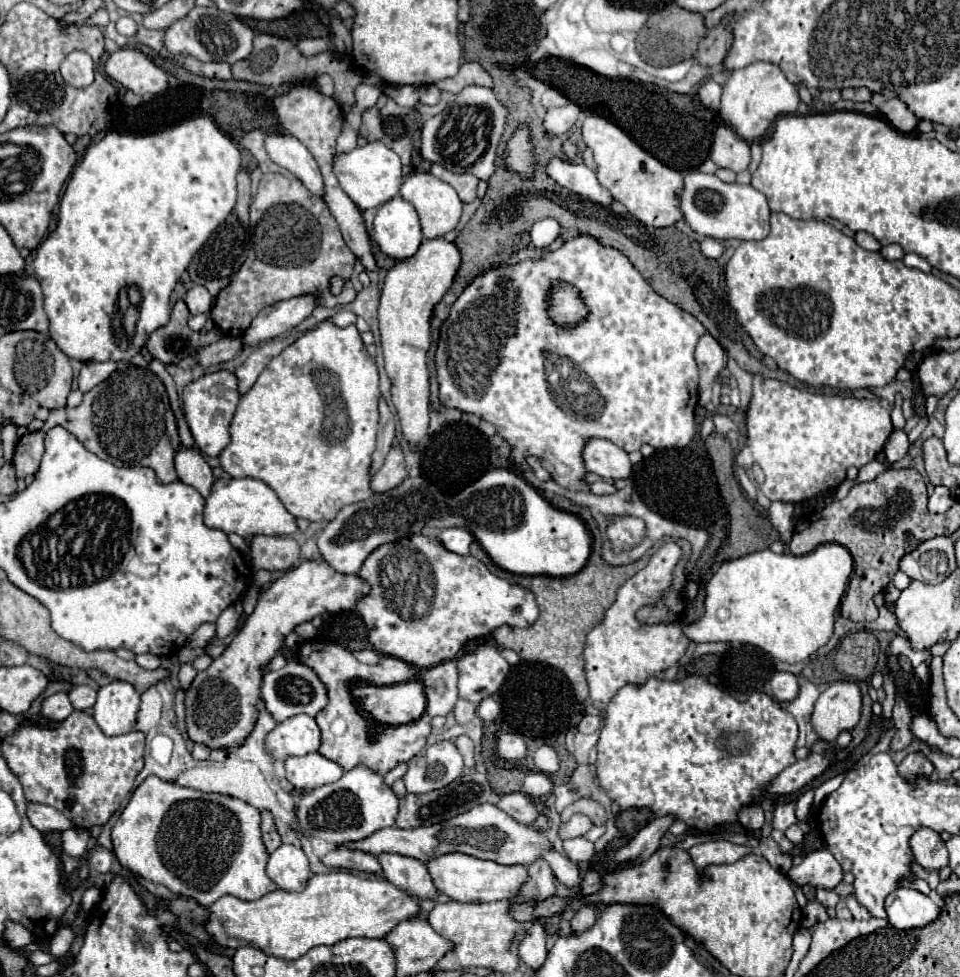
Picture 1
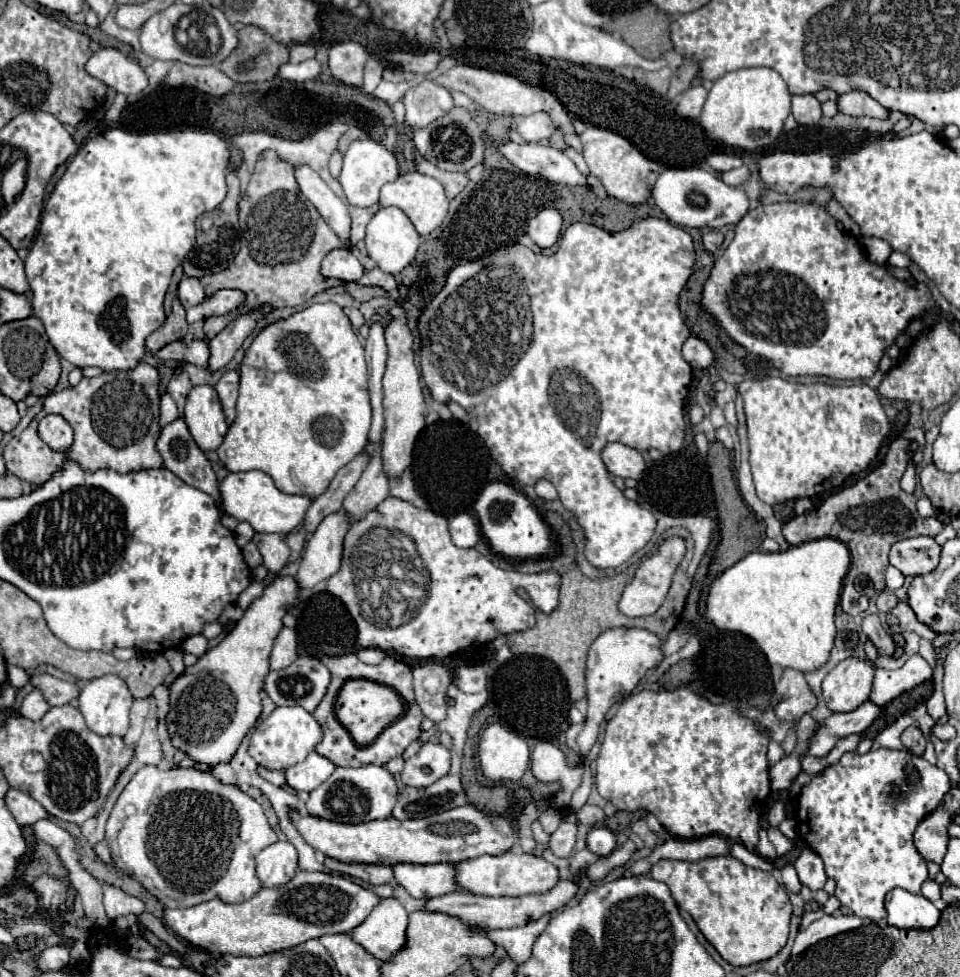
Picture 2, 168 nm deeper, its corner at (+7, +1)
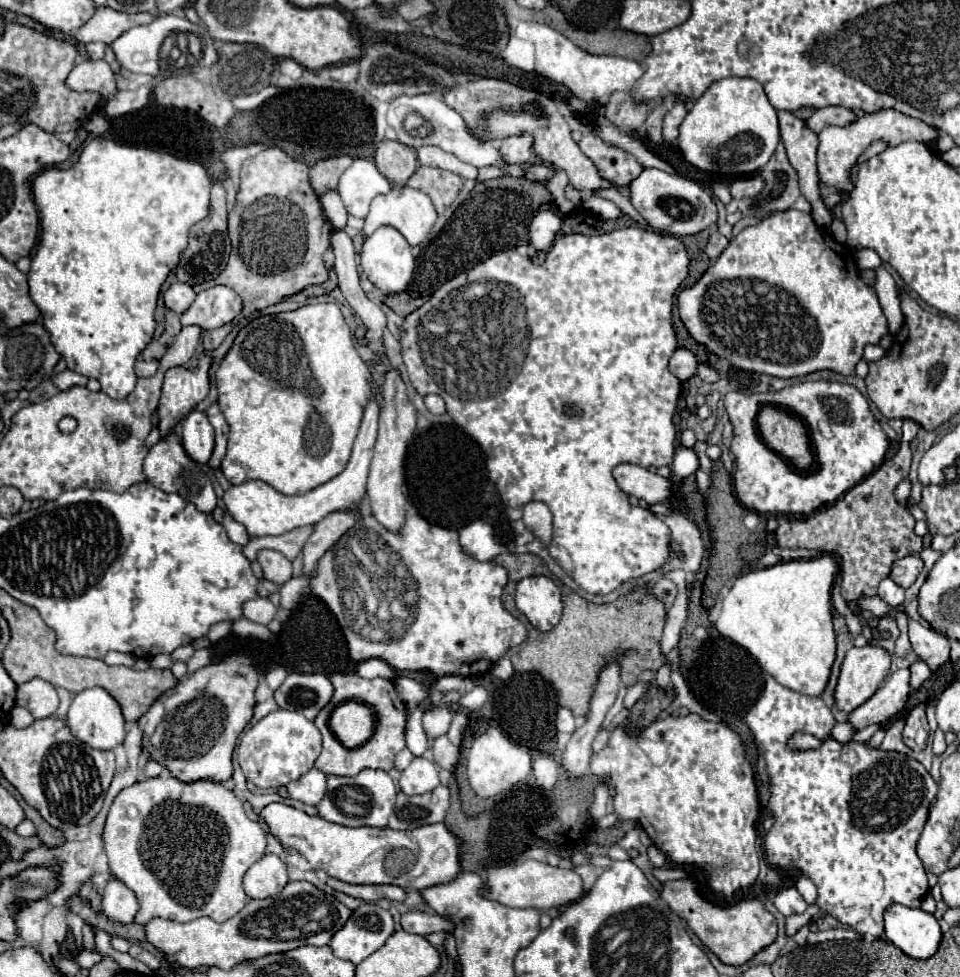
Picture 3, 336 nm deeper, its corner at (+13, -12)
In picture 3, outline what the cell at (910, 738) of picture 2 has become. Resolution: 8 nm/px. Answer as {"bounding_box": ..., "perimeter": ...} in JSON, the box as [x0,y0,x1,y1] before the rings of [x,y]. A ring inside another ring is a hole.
{"bounding_box":[903,703,929,751],"perimeter":[[[919,703],[917,707],[913,707],[907,717],[905,729],[903,729],[903,741],[913,751],[925,749],[925,743],[929,737],[929,725],[927,725],[927,717],[925,717],[927,705],[929,703]]]}

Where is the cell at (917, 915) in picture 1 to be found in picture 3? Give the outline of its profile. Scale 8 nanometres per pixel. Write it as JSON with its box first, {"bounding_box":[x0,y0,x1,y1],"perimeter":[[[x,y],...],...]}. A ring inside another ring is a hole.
{"bounding_box":[885,905,941,959],"perimeter":[[[905,905],[887,907],[885,935],[913,959],[929,959],[941,943],[941,927],[935,915]]]}

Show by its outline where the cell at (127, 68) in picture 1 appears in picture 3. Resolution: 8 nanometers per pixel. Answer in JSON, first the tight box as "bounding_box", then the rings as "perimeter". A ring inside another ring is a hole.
{"bounding_box":[65,61,117,99],"perimeter":[[[81,61],[71,69],[65,79],[65,85],[73,91],[95,91],[105,99],[117,93],[115,73],[107,65],[107,61]]]}

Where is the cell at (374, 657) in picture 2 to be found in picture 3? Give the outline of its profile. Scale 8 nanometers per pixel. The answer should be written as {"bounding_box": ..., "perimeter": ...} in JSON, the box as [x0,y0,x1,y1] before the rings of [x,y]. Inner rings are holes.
{"bounding_box":[357,659,395,679],"perimeter":[[[367,659],[363,663],[359,663],[357,673],[365,679],[375,679],[375,677],[383,677],[383,679],[395,679],[395,671],[381,659]]]}

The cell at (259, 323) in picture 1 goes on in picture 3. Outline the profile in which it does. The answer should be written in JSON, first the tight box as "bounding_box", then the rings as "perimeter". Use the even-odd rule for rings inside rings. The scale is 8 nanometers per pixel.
{"bounding_box":[159,357,211,439],"perimeter":[[[201,357],[201,363],[195,369],[171,367],[165,373],[163,393],[159,401],[159,433],[161,439],[173,431],[173,427],[189,415],[189,411],[207,397],[209,393],[209,371],[211,357]]]}

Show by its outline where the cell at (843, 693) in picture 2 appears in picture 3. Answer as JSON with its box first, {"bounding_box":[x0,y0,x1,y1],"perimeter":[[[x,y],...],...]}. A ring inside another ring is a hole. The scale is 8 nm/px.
{"bounding_box":[835,645,891,713],"perimeter":[[[879,645],[853,647],[847,651],[835,689],[837,707],[851,713],[869,699],[889,675],[891,655]]]}

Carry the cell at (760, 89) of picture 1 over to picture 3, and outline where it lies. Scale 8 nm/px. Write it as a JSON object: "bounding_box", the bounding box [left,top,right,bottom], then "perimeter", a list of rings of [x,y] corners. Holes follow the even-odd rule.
{"bounding_box":[677,77,779,175],"perimeter":[[[729,77],[715,81],[693,105],[679,127],[677,145],[693,167],[715,175],[753,173],[767,165],[779,143],[777,111],[755,79]]]}

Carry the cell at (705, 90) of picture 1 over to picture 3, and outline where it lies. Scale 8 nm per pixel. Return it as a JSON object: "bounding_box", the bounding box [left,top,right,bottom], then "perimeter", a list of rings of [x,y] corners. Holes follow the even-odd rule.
{"bounding_box":[663,103,687,143],"perimeter":[[[675,103],[673,109],[665,115],[665,119],[663,119],[663,139],[665,139],[667,143],[671,143],[671,141],[677,139],[677,135],[679,135],[679,125],[681,125],[681,121],[685,119],[685,115],[687,115],[687,109],[685,109],[683,103]]]}

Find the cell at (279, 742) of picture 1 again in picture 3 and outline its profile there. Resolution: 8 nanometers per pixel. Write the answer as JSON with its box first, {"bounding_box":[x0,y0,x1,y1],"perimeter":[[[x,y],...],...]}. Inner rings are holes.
{"bounding_box":[237,709,321,789],"perimeter":[[[279,709],[265,715],[259,723],[255,723],[243,733],[239,741],[237,759],[247,781],[253,781],[257,787],[269,789],[287,785],[305,775],[313,767],[319,753],[321,753],[321,733],[317,731],[315,723],[305,719],[305,715],[297,711]]]}

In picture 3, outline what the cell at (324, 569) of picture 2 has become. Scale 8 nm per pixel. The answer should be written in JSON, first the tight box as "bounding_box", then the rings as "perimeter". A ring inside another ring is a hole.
{"bounding_box":[279,575,309,609],"perimeter":[[[301,575],[301,577],[293,577],[289,579],[285,585],[281,585],[279,593],[281,593],[281,607],[283,609],[293,609],[297,607],[299,599],[303,597],[303,593],[309,591],[309,575]]]}

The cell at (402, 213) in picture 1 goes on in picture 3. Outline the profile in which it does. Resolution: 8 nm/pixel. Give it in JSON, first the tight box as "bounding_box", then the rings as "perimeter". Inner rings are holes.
{"bounding_box":[361,227,415,295],"perimeter":[[[379,227],[371,237],[365,239],[363,251],[361,251],[361,267],[367,279],[385,295],[397,295],[405,291],[413,277],[415,259],[411,255],[411,245],[405,241],[405,237],[393,229],[393,227]]]}

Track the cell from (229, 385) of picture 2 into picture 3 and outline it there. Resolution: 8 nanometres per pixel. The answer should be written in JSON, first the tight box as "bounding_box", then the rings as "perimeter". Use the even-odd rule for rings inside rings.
{"bounding_box":[207,403,229,469],"perimeter":[[[213,403],[207,411],[207,417],[215,429],[215,449],[213,449],[213,455],[209,459],[209,465],[211,469],[219,469],[221,467],[221,461],[225,457],[225,449],[227,449],[227,435],[229,435],[229,425],[223,417],[223,413],[219,411],[219,405]]]}

